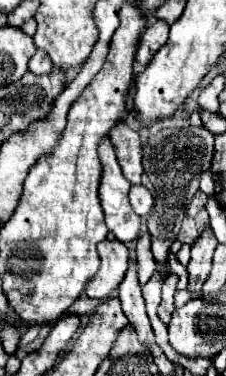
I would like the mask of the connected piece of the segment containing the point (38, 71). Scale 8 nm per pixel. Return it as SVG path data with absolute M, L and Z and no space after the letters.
M36 50L36 54L32 56L30 64L28 64L28 70L36 76L42 76L42 74L50 74L52 72L52 64L50 64L50 58L46 56L46 52L42 50Z

